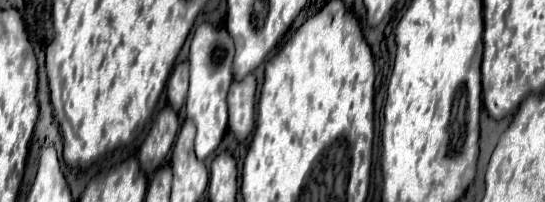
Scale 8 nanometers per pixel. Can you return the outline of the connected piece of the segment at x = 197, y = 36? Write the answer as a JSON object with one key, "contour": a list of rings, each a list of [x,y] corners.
{"contour":[[[201,23],[191,39],[189,47],[189,91],[187,91],[187,117],[193,119],[197,127],[195,135],[195,155],[199,161],[205,161],[219,145],[223,139],[223,133],[227,129],[227,103],[225,95],[233,79],[231,71],[231,61],[233,61],[233,39],[229,37],[227,29],[221,25],[211,25],[211,23]]]}

